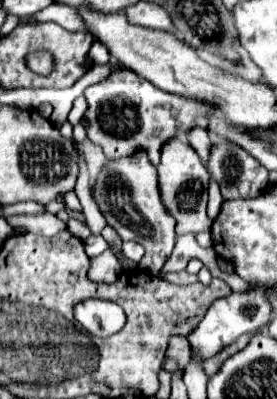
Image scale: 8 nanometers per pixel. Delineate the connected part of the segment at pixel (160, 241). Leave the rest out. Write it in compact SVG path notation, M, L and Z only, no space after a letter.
M142 152L130 156L130 160L116 160L98 174L94 196L106 222L122 236L122 240L134 240L144 246L146 254L142 258L142 268L150 274L158 274L174 248L176 220L162 204L156 168L146 160L146 156L142 156Z

